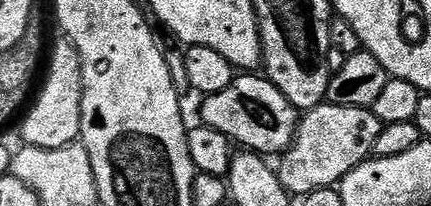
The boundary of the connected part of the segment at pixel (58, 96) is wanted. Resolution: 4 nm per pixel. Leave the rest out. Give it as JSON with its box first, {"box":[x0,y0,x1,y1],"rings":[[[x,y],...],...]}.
{"box":[22,39,82,149],"rings":[[[59,39],[50,53],[50,70],[46,73],[46,82],[30,109],[30,114],[22,121],[22,137],[27,146],[36,149],[59,149],[65,145],[73,145],[79,140],[82,132],[82,58],[74,50],[74,46],[65,39]]]}

